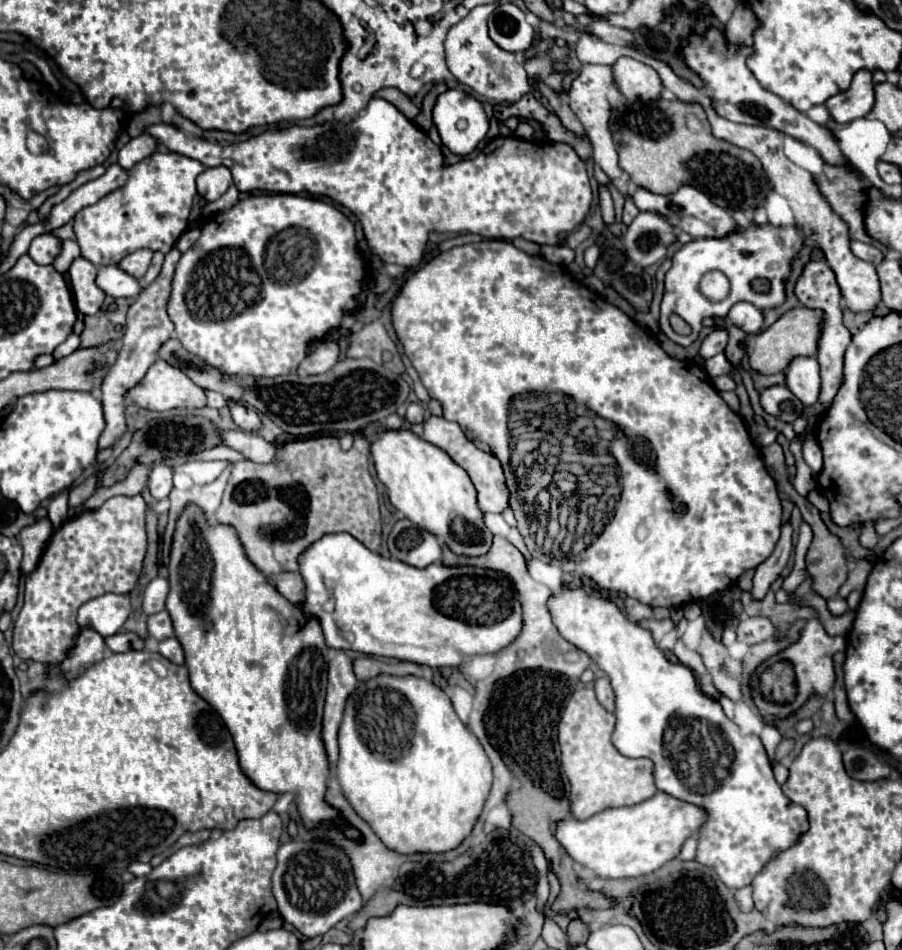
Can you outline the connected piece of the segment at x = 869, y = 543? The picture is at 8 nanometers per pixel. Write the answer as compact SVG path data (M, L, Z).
M876 520L865 522L863 528L861 528L861 536L859 536L859 538L861 538L861 544L863 544L865 548L875 548L875 544L877 544L877 540L879 540L873 522L876 522Z

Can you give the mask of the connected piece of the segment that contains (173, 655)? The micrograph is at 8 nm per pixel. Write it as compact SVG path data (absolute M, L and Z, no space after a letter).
M167 638L159 642L159 654L165 656L167 660L171 660L173 664L185 664L185 656L183 656L183 648L179 644L177 638Z

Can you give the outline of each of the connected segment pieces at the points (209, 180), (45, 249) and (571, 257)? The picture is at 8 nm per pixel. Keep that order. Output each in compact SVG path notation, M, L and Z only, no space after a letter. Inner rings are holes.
M219 166L219 168L207 168L197 178L197 192L203 198L207 198L209 202L213 202L221 194L225 194L231 184L233 184L233 178L231 178L231 172L227 168L223 168L223 166Z
M41 234L31 242L29 256L37 264L51 264L55 260L55 256L59 254L59 244L61 244L61 240L55 238L53 234Z
M543 245L541 247L541 256L548 262L561 264L565 255L565 265L575 260L574 250L562 245Z

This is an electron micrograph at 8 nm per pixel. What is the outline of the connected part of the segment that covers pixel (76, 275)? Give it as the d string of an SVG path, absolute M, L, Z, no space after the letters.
M85 258L73 260L69 268L69 280L75 296L75 306L85 316L97 314L105 298L105 292L95 284L95 276L97 276L95 264L91 264Z

